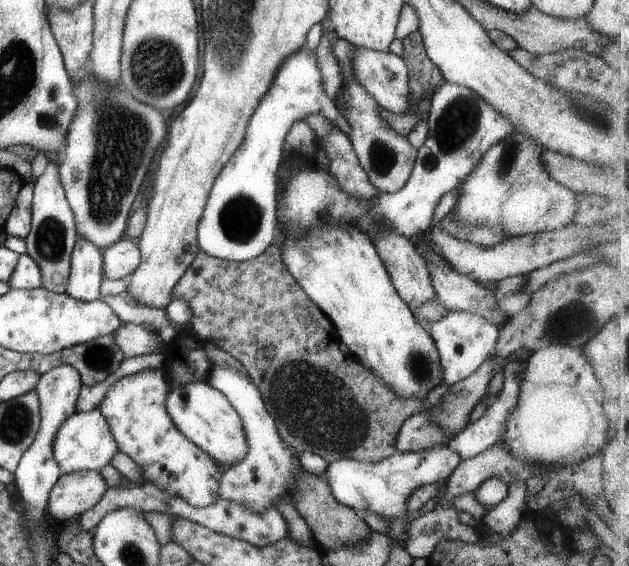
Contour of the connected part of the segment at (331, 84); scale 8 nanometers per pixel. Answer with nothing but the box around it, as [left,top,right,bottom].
[314,18,342,101]

